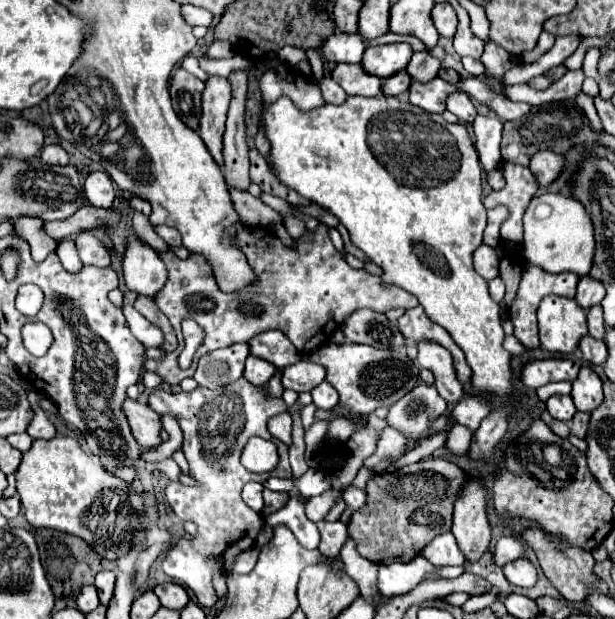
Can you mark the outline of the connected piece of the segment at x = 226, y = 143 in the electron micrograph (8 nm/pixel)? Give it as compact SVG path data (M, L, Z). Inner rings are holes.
M247 70L229 74L231 84L231 106L227 114L227 130L223 136L223 158L225 158L225 180L229 186L247 190L249 178L249 148L245 128L245 94L247 94Z

